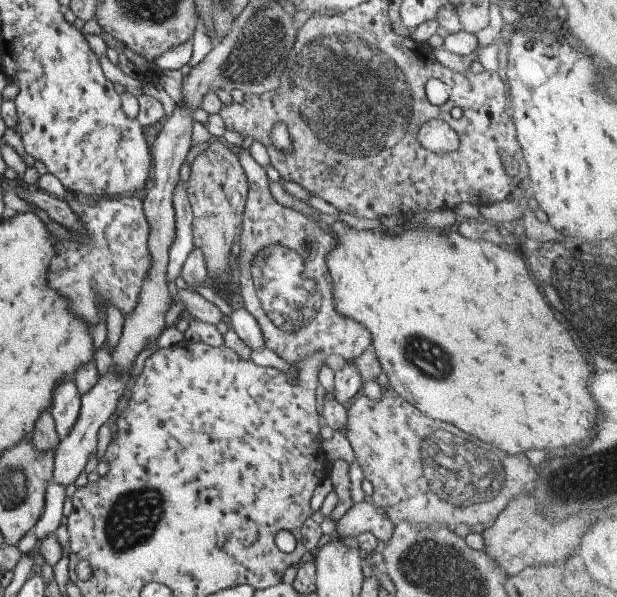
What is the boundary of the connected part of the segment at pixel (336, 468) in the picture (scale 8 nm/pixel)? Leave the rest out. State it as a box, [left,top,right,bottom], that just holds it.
[328,460,353,521]

